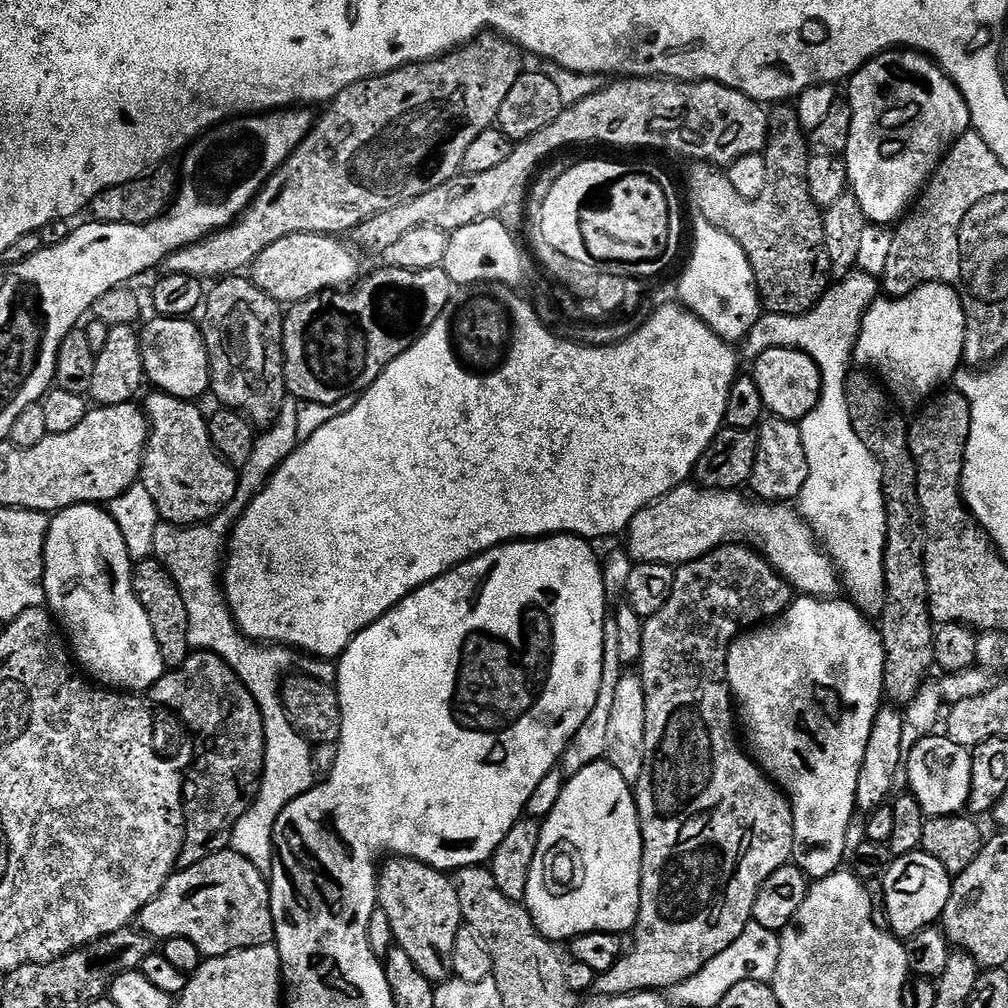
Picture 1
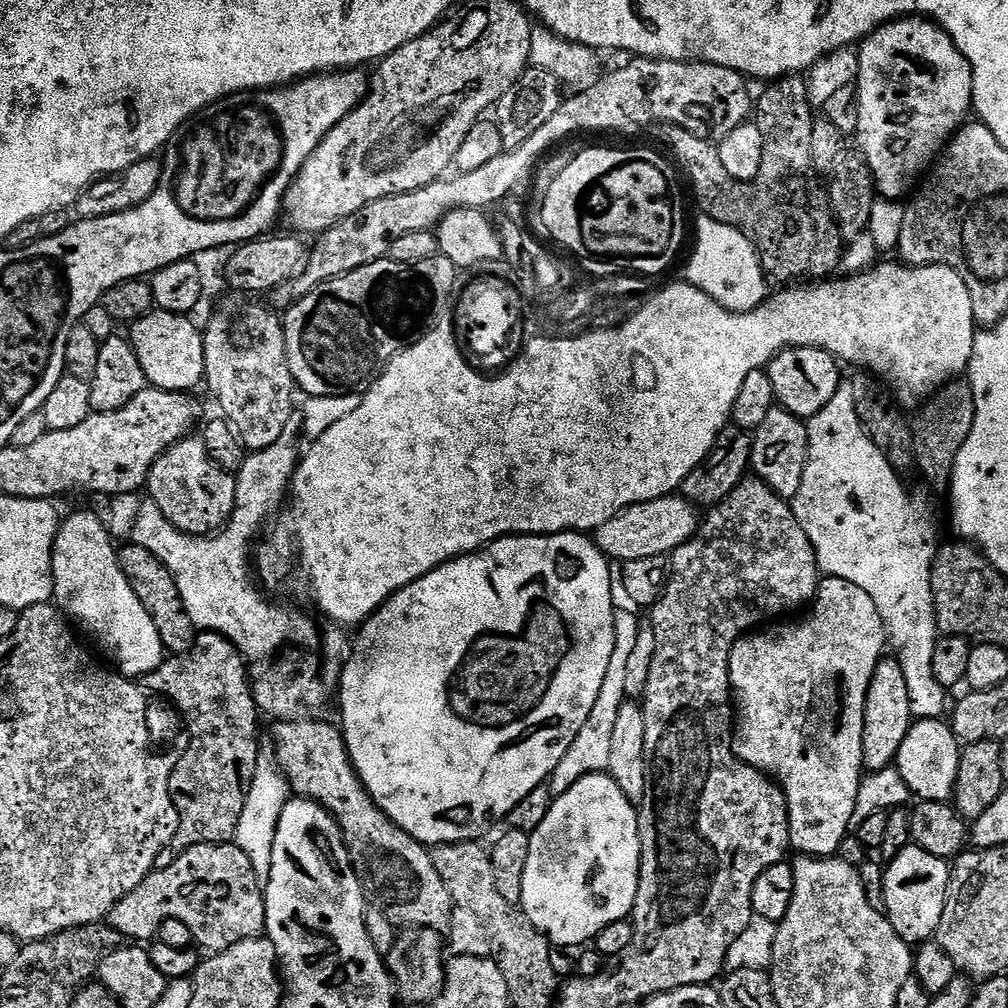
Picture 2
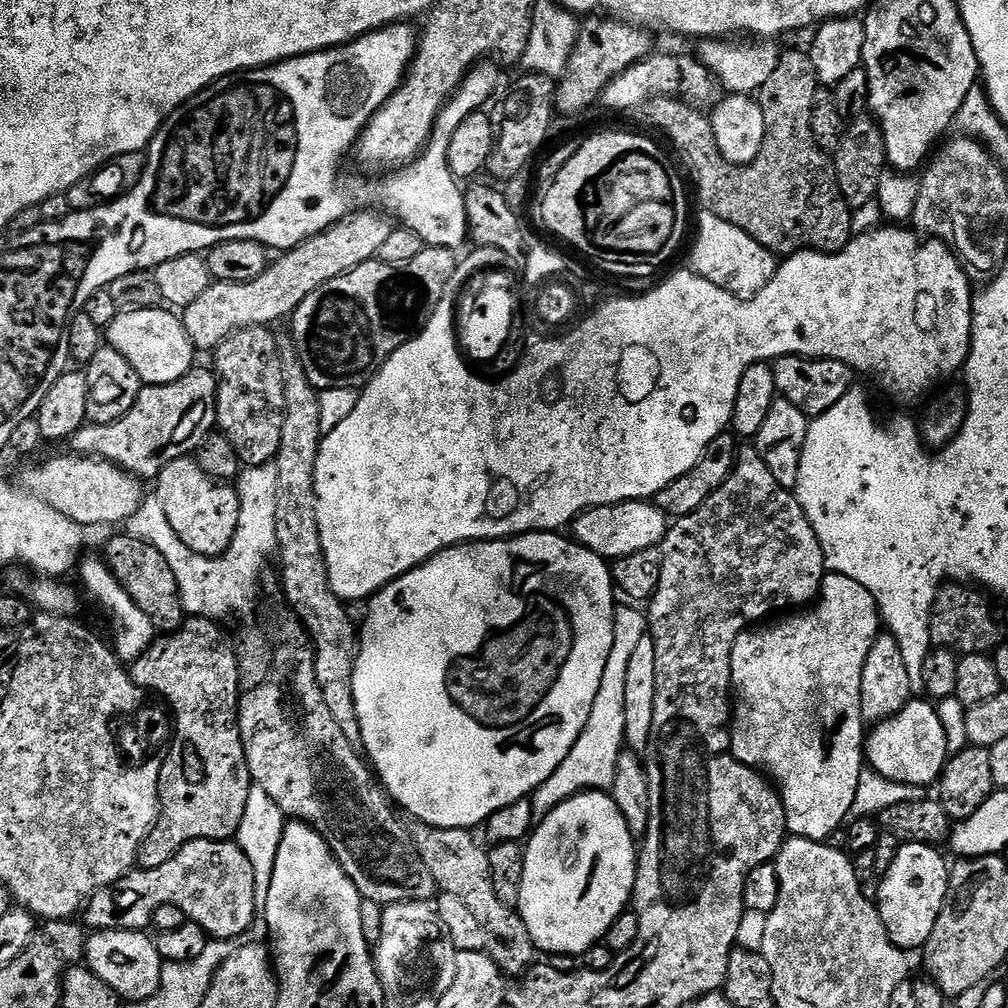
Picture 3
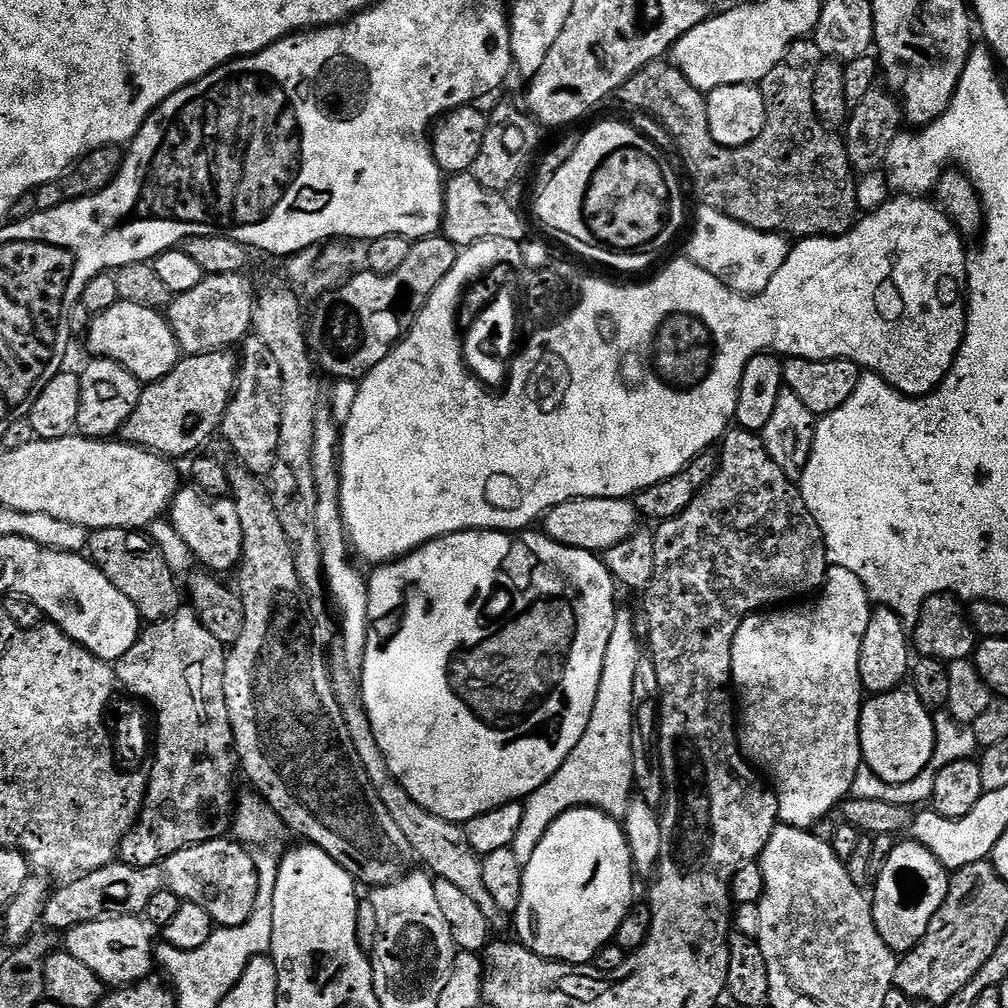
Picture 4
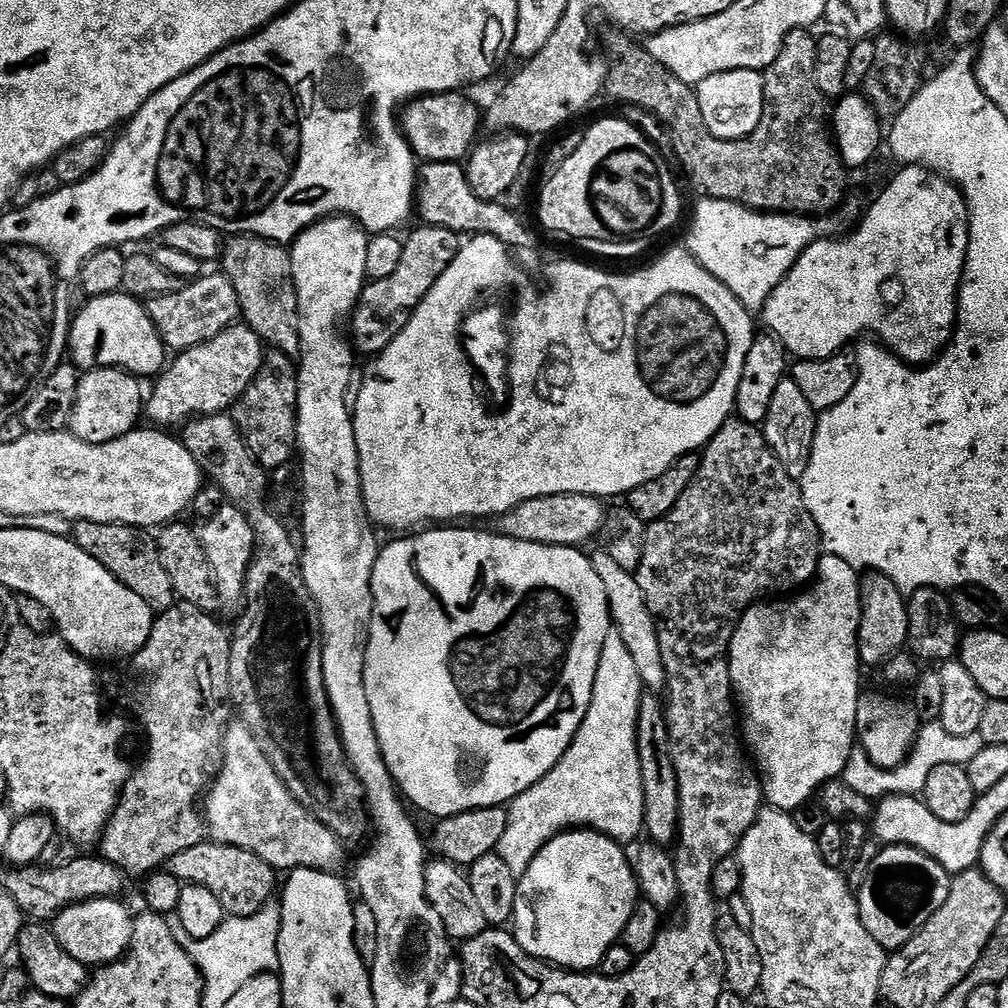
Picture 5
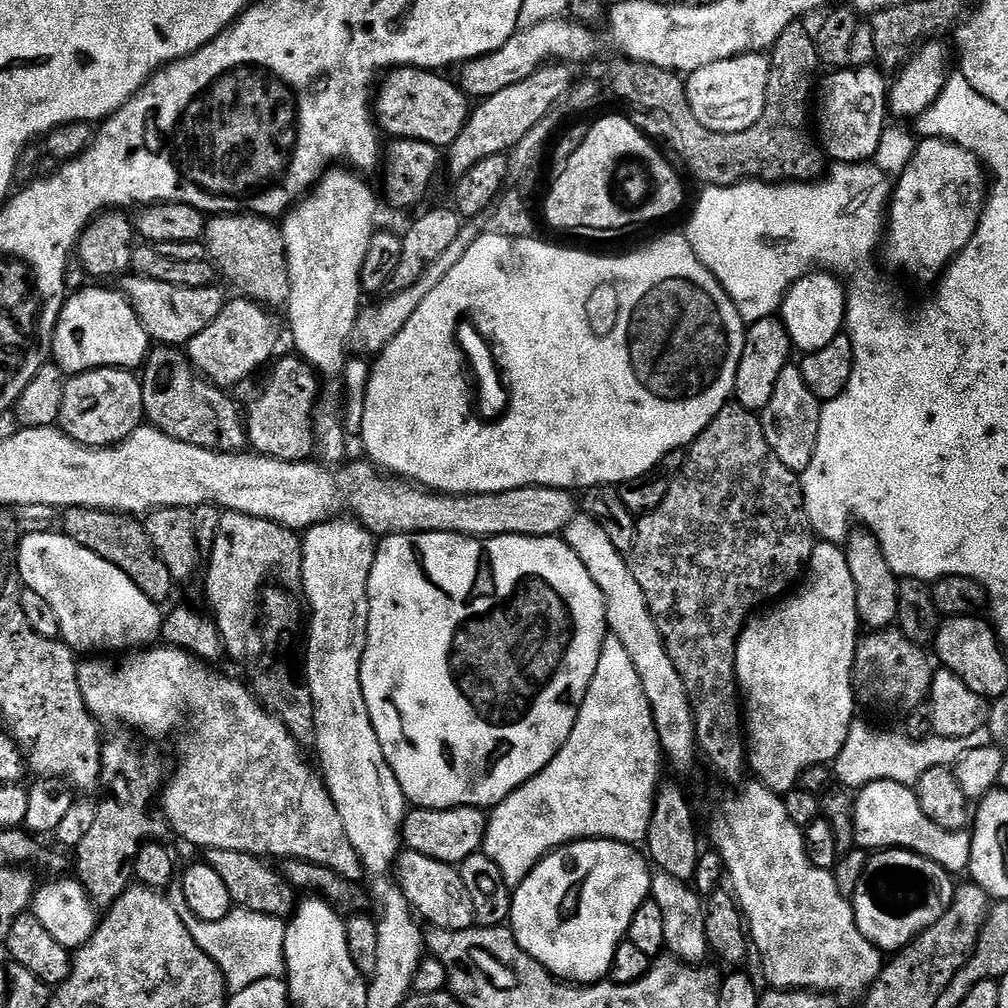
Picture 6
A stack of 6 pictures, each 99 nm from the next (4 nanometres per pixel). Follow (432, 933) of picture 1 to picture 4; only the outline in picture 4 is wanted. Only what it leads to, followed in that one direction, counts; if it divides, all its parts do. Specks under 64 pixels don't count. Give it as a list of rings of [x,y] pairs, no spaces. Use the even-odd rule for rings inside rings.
[[[243,466],[229,467],[228,477],[232,487],[230,498],[236,503],[238,510],[238,522],[242,522],[242,558],[238,565],[240,572],[240,586],[238,593],[245,607],[245,622],[241,637],[230,645],[224,658],[224,677],[222,687],[226,690],[226,710],[230,710],[230,726],[232,727],[232,743],[236,749],[236,759],[239,767],[248,775],[248,780],[253,784],[255,791],[263,796],[272,809],[280,815],[287,829],[297,832],[309,844],[317,844],[340,868],[341,873],[353,876],[356,880],[361,880],[367,886],[383,886],[393,884],[413,867],[414,857],[410,842],[398,830],[398,825],[394,823],[394,818],[390,818],[386,806],[382,806],[378,794],[374,794],[374,786],[370,786],[370,778],[366,778],[366,770],[358,758],[358,750],[354,750],[354,742],[350,742],[350,730],[346,730],[346,718],[342,718],[342,710],[336,701],[334,686],[332,685],[332,674],[330,662],[326,657],[326,646],[318,642],[318,637],[314,635],[317,613],[312,612],[313,601],[307,592],[304,591],[302,578],[298,578],[298,570],[294,568],[294,550],[290,550],[290,541],[286,539],[286,530],[282,530],[282,521],[278,519],[278,510],[274,508],[272,494],[269,485],[261,477],[249,472]]]

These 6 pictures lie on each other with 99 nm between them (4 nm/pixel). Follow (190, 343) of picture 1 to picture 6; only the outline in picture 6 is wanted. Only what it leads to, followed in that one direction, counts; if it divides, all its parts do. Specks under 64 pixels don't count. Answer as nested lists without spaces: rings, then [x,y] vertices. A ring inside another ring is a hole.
[[[92,286],[84,288],[67,297],[60,311],[60,317],[54,330],[52,339],[51,359],[63,370],[65,374],[89,372],[95,368],[123,368],[136,370],[147,360],[150,351],[150,341],[138,314],[130,306],[123,292],[113,290],[108,286]]]

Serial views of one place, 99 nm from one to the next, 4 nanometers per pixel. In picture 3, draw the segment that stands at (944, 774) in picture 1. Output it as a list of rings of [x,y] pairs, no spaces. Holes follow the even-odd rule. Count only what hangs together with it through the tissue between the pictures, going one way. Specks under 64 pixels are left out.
[[[914,698],[890,719],[875,725],[869,732],[866,754],[869,767],[880,776],[899,784],[925,787],[939,779],[950,755],[945,727],[937,707],[922,698]]]

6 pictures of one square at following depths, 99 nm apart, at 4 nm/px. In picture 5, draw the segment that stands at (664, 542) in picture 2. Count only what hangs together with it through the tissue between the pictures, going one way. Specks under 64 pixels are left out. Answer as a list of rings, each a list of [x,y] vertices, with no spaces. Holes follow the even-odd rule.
[[[554,494],[546,498],[534,498],[530,502],[522,502],[513,512],[499,517],[499,535],[512,536],[522,542],[535,544],[549,544],[574,548],[584,546],[587,540],[592,540],[601,535],[606,519],[606,508],[595,496],[582,494]]]

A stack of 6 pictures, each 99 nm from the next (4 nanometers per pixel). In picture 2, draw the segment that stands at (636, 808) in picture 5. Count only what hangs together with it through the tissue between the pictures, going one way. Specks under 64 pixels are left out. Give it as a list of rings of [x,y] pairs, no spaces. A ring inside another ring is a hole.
[[[617,611],[614,618],[614,654],[610,654],[610,666],[606,669],[606,678],[602,681],[602,690],[598,690],[598,702],[594,702],[594,710],[590,710],[590,718],[586,718],[586,726],[582,726],[582,730],[578,730],[578,738],[574,738],[574,742],[570,746],[570,750],[566,750],[566,754],[562,758],[562,762],[558,762],[558,766],[553,770],[550,777],[550,787],[553,797],[563,797],[564,793],[572,791],[574,785],[579,784],[582,778],[587,776],[595,776],[603,773],[610,762],[610,745],[614,735],[614,725],[618,719],[618,710],[622,710],[622,706],[626,702],[624,691],[626,690],[626,662],[630,659],[630,654],[634,651],[634,642],[638,642],[638,630],[640,629],[641,617],[635,616],[637,613]]]

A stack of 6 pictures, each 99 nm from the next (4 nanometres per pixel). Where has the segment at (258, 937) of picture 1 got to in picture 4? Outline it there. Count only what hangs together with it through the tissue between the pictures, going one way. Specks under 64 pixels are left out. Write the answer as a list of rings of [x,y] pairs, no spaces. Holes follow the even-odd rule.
[[[221,838],[178,850],[178,854],[170,854],[170,858],[154,866],[131,868],[123,862],[107,864],[57,887],[45,904],[43,927],[64,934],[69,928],[103,920],[105,916],[140,916],[150,898],[159,891],[172,891],[181,901],[202,906],[213,925],[242,926],[254,910],[260,885],[257,857],[248,852],[251,851],[235,839]]]

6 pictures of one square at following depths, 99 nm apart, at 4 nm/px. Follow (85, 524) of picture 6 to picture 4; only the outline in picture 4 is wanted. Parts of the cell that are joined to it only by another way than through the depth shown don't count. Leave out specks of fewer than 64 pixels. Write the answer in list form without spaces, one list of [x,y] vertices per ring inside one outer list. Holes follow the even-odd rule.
[[[97,528],[89,535],[86,552],[92,563],[97,564],[102,570],[102,574],[106,574],[106,578],[110,578],[110,582],[114,582],[114,586],[118,586],[118,590],[122,590],[122,594],[126,594],[130,602],[134,602],[141,617],[145,621],[155,622],[176,613],[182,606],[182,600],[180,600],[180,588],[176,585],[178,576],[169,557],[165,553],[163,556],[159,546],[154,541],[147,540],[144,535],[143,531],[130,528]]]

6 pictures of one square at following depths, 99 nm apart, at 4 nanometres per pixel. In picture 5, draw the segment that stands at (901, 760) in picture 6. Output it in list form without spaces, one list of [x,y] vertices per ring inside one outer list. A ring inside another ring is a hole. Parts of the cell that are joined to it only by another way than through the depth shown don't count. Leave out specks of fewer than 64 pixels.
[[[938,722],[925,724],[919,729],[916,743],[912,747],[907,760],[899,768],[882,769],[871,761],[864,751],[853,751],[851,758],[844,767],[843,779],[846,786],[858,790],[858,794],[866,794],[866,798],[879,801],[885,796],[916,796],[923,793],[926,786],[926,778],[937,766],[947,764],[968,765],[978,755],[978,750],[984,748],[982,734],[946,734],[946,726]]]

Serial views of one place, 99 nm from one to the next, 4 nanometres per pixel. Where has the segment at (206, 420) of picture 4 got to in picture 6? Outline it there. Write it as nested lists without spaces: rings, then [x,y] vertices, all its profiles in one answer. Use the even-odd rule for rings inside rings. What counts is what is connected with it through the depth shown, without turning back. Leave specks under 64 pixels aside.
[[[229,299],[218,318],[186,346],[188,361],[197,373],[225,390],[232,390],[235,384],[250,379],[260,367],[263,369],[277,355],[276,347],[280,344],[280,328],[272,317],[275,315],[255,300],[235,299]]]

